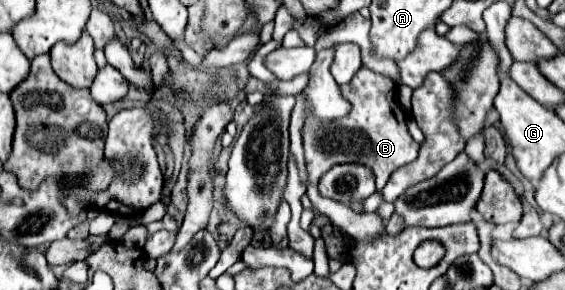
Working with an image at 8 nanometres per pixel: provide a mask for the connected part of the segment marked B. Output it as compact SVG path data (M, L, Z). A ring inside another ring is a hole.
M361 67L357 75L341 87L341 95L351 103L351 111L329 123L317 123L313 119L313 113L309 111L305 125L301 129L303 133L303 149L305 149L305 167L309 175L307 185L307 197L311 199L311 209L305 209L301 215L301 227L309 231L309 225L317 213L321 213L321 207L325 205L325 197L319 195L317 183L321 175L325 175L333 165L337 163L365 163L373 169L377 177L377 189L385 187L389 175L417 159L419 143L413 141L406 125L406 114L397 103L397 87L389 77L383 77L379 73L373 73L367 67Z

